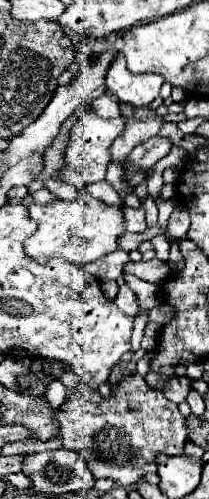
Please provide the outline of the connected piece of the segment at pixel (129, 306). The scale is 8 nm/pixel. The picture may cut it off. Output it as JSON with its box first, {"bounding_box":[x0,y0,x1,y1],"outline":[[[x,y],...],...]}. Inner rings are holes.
{"bounding_box":[115,286,139,318],"outline":[[[121,286],[121,288],[119,288],[119,294],[117,294],[115,302],[117,302],[117,308],[125,312],[125,316],[135,318],[135,316],[139,314],[137,298],[135,298],[135,294],[129,290],[129,286]]]}

